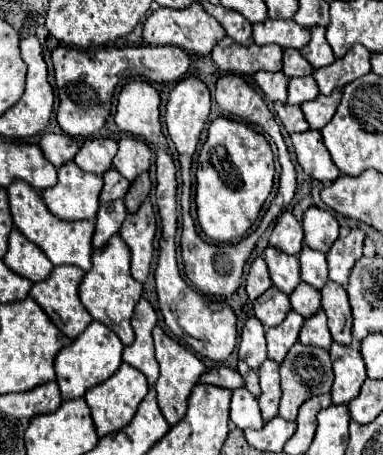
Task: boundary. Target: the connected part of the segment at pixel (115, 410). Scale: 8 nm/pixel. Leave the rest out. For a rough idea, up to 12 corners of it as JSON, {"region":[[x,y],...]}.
{"region":[[122,364],[84,394],[98,436],[122,430],[148,394],[146,376]]}

